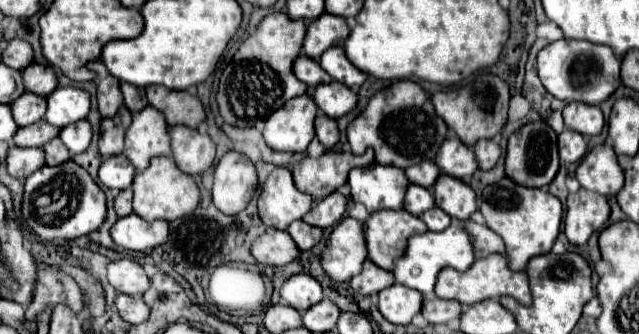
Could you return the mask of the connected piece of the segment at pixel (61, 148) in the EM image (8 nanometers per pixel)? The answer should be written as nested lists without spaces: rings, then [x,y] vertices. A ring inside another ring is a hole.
[[[53,139],[49,141],[45,147],[45,159],[47,159],[47,165],[61,165],[63,161],[69,161],[71,155],[69,155],[69,149],[63,145],[63,141]]]

